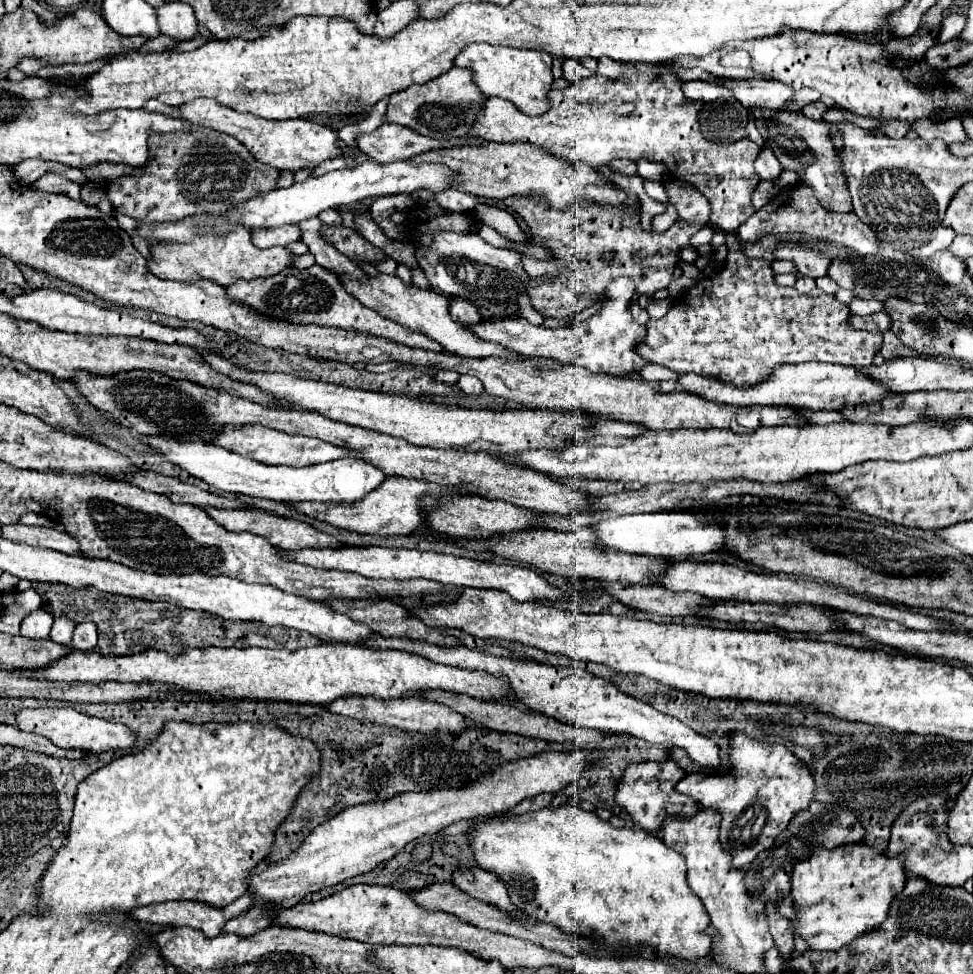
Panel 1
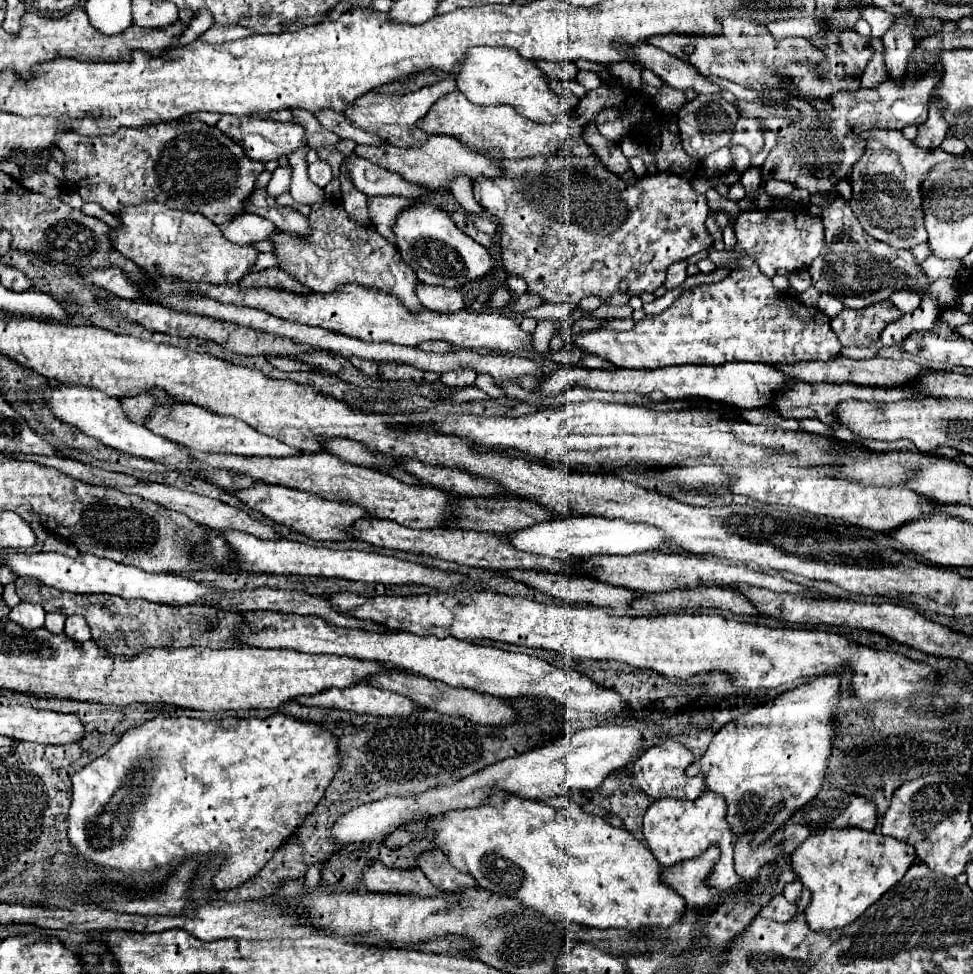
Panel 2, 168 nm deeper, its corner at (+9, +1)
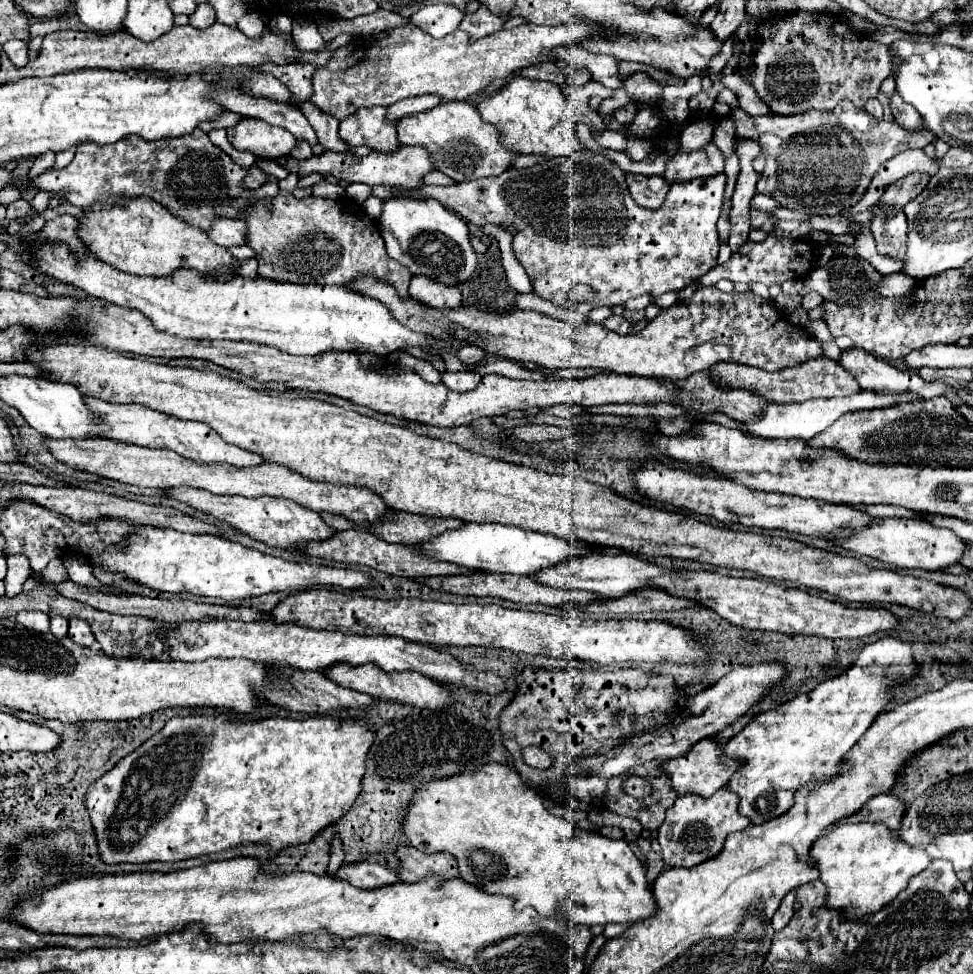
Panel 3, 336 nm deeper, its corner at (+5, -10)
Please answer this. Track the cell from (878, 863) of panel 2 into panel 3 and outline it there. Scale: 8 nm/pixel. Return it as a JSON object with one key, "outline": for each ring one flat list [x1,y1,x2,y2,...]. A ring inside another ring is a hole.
{"outline":[[880,823,840,825,812,843,810,857,820,869,820,881,828,893,824,905,840,911,844,919,860,919,876,913,906,889,910,877,918,875,930,865,926,851,900,841]]}

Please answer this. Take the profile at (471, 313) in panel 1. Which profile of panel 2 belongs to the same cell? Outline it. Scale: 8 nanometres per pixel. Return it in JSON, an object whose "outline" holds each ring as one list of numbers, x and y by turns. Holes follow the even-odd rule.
{"outline":[[418,282,416,296,428,310,434,310,434,312,458,312,460,308,464,308,462,294,454,288,428,286,428,284]]}

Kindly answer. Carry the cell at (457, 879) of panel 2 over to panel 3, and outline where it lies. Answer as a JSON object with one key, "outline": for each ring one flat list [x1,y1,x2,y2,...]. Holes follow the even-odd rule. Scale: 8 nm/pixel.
{"outline":[[398,847,396,855,400,857,400,877,404,883,416,883,424,877,438,875,440,879,460,877,458,861,450,853,422,853,414,847]]}

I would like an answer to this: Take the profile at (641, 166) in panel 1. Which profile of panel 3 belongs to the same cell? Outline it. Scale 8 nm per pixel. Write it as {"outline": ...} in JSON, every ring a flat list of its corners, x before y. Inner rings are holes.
{"outline":[[604,131,600,137,598,137,598,143,602,147,608,147,608,149,616,149,616,151,626,151,626,139,618,133,618,131]]}

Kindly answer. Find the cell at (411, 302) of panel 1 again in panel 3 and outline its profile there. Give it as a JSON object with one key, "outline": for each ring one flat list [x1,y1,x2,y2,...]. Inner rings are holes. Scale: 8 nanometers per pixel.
{"outline":[[280,191,272,205,248,209,244,221,248,225,248,245,256,251,258,275,264,279,300,285,348,285,356,277,372,275,392,285,398,297,408,299,412,275,388,257,378,223,348,197,322,199,310,195,296,199,288,191]]}

